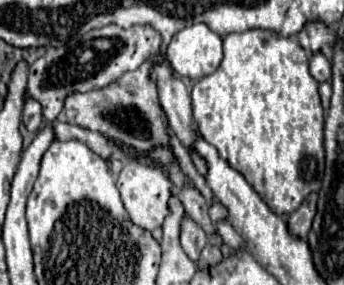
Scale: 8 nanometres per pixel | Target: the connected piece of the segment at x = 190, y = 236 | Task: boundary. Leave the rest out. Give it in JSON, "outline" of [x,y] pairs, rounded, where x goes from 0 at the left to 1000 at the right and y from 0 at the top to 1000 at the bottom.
{"outline":[[[535,758],[523,786],[523,856],[552,912],[576,912],[576,891],[587,884],[587,863],[605,856],[605,828],[587,807],[581,786],[570,786],[552,758]]]}

